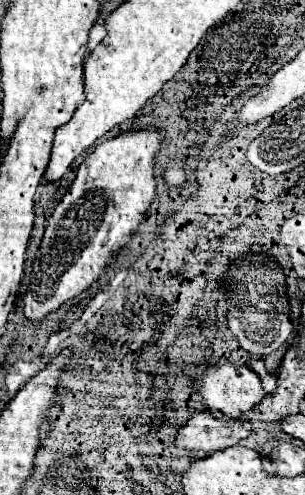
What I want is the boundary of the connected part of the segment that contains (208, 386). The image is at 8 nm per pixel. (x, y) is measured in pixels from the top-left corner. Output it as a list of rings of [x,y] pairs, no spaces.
[[[231,363],[213,365],[213,369],[203,375],[199,391],[207,399],[209,409],[217,409],[231,417],[249,413],[259,401],[269,397],[257,373],[249,367],[235,367]]]

